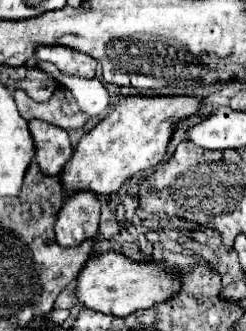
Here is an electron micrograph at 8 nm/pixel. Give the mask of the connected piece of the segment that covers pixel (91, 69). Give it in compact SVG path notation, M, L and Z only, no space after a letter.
M42 46L36 52L38 60L52 62L60 72L78 78L94 78L96 76L96 60L82 52L74 52L72 48L62 46Z

